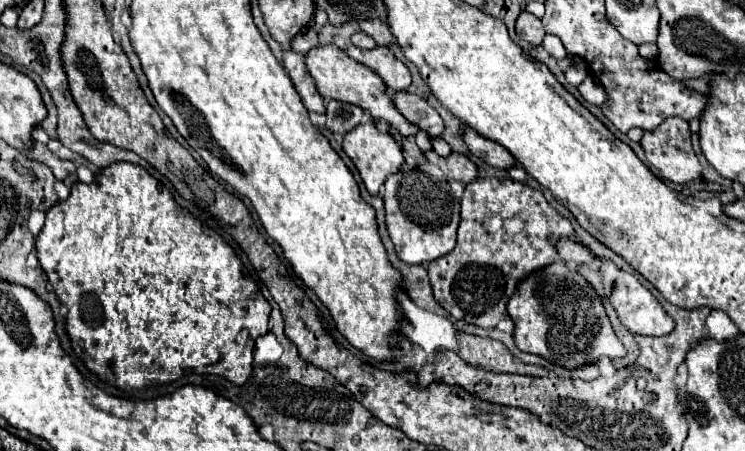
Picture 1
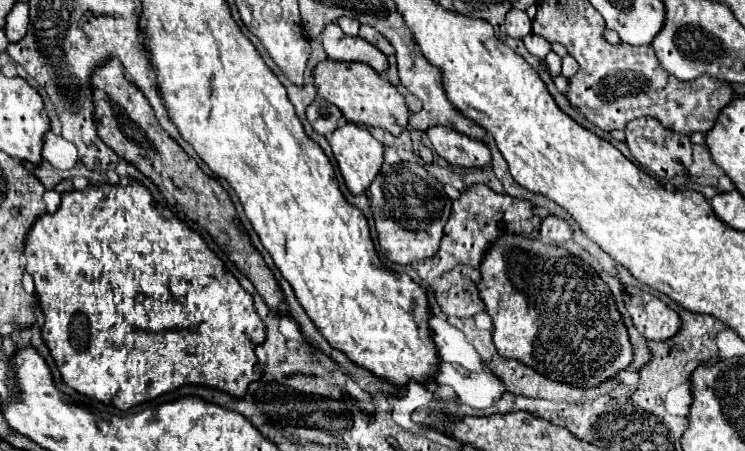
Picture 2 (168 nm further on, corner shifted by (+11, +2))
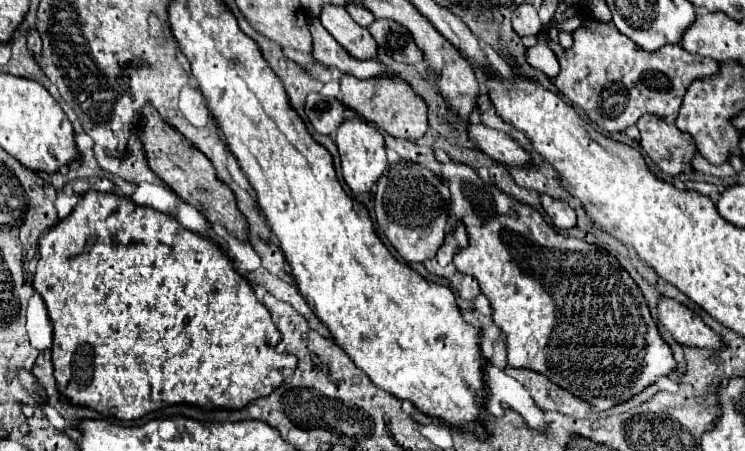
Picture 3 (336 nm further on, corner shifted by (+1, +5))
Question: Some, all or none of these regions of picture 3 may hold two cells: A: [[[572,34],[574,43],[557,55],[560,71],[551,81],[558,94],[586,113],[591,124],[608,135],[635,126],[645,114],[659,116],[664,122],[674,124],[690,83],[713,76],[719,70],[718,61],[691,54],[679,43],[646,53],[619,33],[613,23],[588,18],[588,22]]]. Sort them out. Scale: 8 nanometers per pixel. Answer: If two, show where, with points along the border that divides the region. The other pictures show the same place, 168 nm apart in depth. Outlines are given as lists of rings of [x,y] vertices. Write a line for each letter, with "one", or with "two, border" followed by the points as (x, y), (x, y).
A: one

